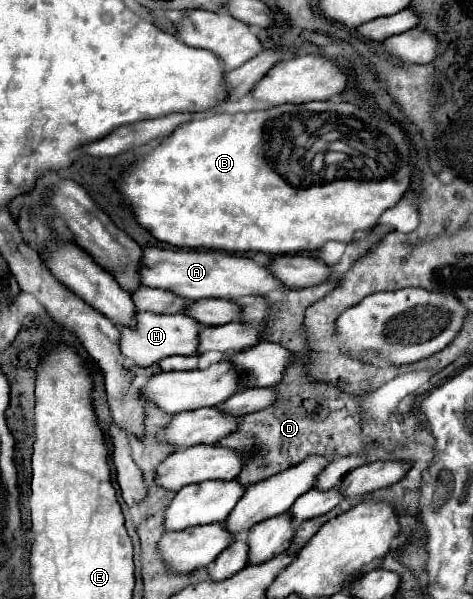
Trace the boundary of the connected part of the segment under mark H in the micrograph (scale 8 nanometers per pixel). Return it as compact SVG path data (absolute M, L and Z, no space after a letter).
M138 313L136 329L122 327L122 355L128 357L132 363L148 367L152 363L162 361L170 355L200 355L198 353L198 335L202 325L194 321L194 317L186 313L176 315L160 315L160 313Z

